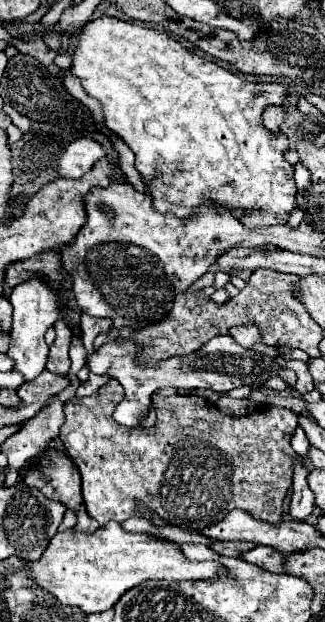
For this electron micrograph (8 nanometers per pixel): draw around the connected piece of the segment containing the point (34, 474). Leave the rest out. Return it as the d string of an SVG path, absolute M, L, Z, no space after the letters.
M47 453L39 455L39 461L35 467L25 469L25 485L37 487L45 497L57 499L65 503L69 509L77 513L77 529L91 533L99 525L89 517L83 505L81 495L81 477L79 471L73 467L73 461L61 453Z

